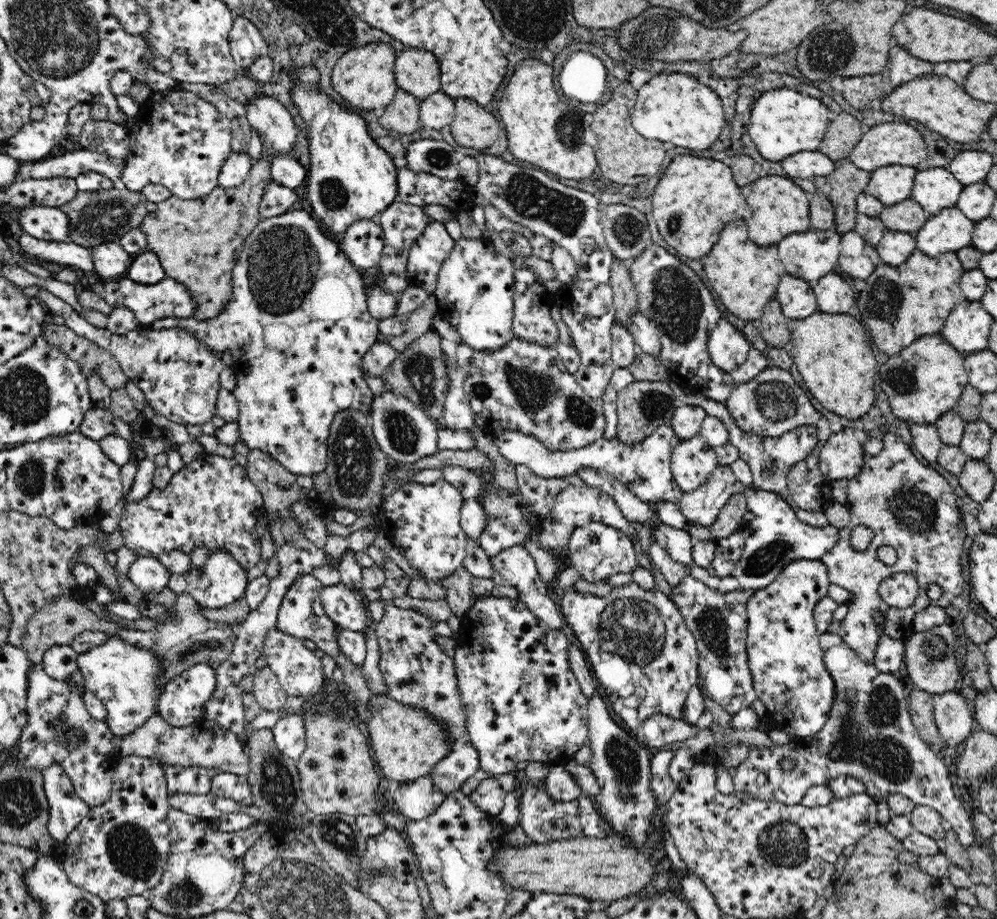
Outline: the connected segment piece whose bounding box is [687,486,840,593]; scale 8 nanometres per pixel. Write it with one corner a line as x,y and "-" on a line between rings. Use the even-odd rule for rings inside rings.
749,486
744,490
746,496
746,512
743,525
739,529
744,535
745,544
741,558
736,562
732,574
718,578
698,565
688,566
690,576
720,593
732,590
762,590
772,584
784,567
796,560
821,561
834,546
839,537
836,526
810,526
802,522
794,509
778,494
771,491
757,490

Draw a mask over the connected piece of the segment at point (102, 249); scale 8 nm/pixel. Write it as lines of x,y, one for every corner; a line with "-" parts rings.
106,243
90,250
95,274
101,282
115,281
126,276
128,267
134,259
120,243

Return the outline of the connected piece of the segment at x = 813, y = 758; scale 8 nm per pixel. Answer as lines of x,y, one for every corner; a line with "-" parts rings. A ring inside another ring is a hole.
822,633
819,638
824,656
823,663
828,669
830,676
832,677
832,681
834,681
835,687
835,696
834,701
832,701
832,708
830,708
830,714
828,714
828,720
826,720
826,724
824,724
823,728
820,729
815,735
813,735
810,740
806,741
804,747
801,746
801,743
792,744
774,744
774,746
754,746
748,755
748,758
737,766
735,777
733,777
735,790
739,790
741,792
747,792
751,794
754,799
764,800
764,801
776,801
780,803
784,803
785,805
794,805
800,804
800,800
804,798
804,794
806,794
806,790
809,787
814,785
826,785
828,781
831,781
832,778
836,778
839,776
846,777
854,777
856,779
860,779
862,785
864,785
864,792
868,793
870,797
872,797
875,801
880,802
882,800
886,800
889,796
893,794
901,794
906,798
910,799
914,802
915,805
924,805
935,808
943,818
947,828
953,828
953,831
956,833
958,840
968,848
969,846
976,845
979,843
978,836
975,834
973,830
973,824
970,823
970,818
968,816
968,812
964,809
962,802
954,795
954,788
952,788
952,779
950,778
951,766
950,759
942,749
937,749
934,746
930,746
927,742
924,742
924,739
918,734
916,727
913,725
913,720
909,711
908,698
906,698
906,692
904,692
904,684
900,679
894,677
893,673
884,673
878,670
873,663
864,662
843,640
842,637
836,633
-
794,756
796,759
796,766
793,768
793,771
784,771
782,772
782,768
780,768
780,760
782,758
791,758

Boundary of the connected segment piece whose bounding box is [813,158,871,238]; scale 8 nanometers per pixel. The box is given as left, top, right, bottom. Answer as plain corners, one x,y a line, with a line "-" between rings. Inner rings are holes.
846,158
835,161
832,174
813,178
818,192
824,195
832,203
832,207
834,207
833,229
841,238
844,238
844,234
855,231
858,213
857,198
860,193
864,192
870,177
871,172
860,169
850,158

